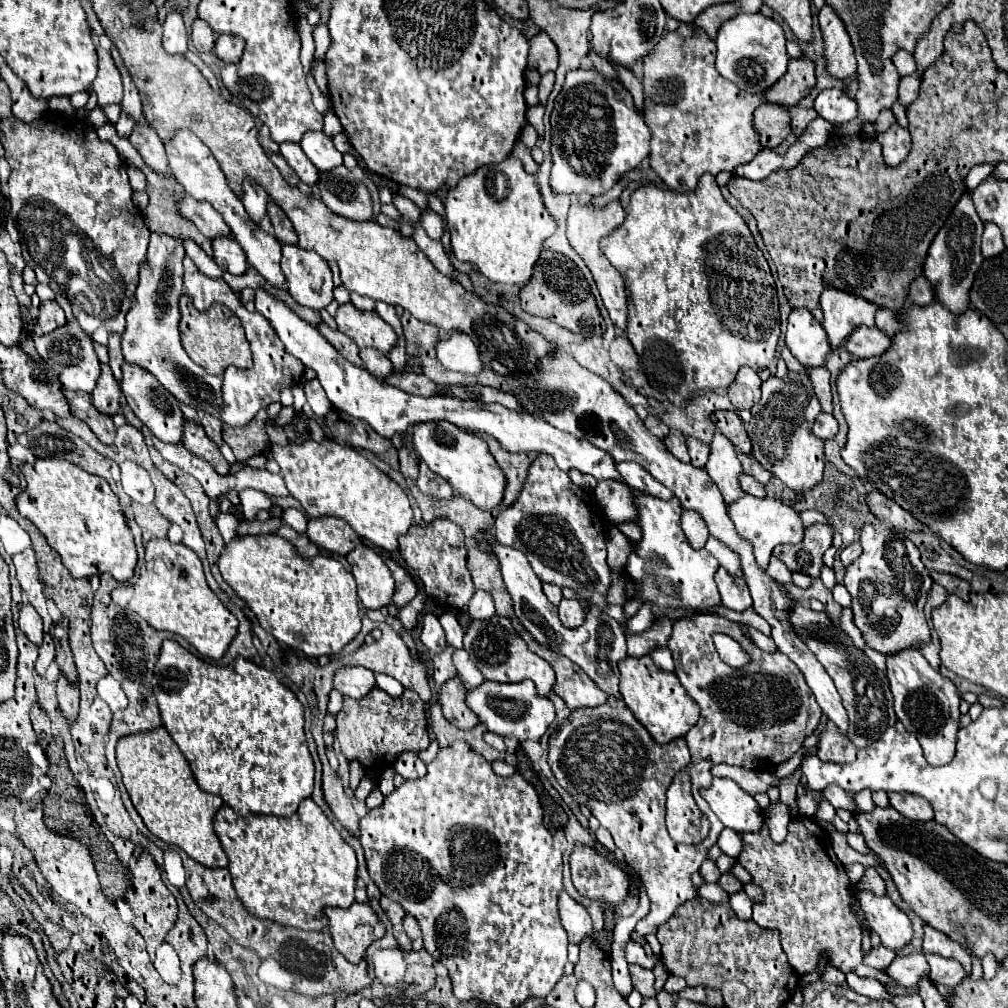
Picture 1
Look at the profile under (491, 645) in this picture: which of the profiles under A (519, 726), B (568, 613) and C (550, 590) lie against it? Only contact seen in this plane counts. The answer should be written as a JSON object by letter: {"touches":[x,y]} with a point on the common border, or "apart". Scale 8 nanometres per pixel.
{"A":{"touches":[519,682]},"B":"apart","C":"apart"}

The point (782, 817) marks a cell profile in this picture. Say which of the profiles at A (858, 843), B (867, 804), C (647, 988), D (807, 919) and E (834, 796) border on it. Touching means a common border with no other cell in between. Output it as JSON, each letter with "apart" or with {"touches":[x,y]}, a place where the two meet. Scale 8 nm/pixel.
{"A":"apart","B":"apart","C":"apart","D":{"touches":[785,836]},"E":"apart"}

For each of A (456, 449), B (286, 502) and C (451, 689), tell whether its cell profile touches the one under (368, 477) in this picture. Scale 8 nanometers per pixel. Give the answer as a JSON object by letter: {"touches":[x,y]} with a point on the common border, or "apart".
{"A":"apart","B":{"touches":[301,505]},"C":"apart"}

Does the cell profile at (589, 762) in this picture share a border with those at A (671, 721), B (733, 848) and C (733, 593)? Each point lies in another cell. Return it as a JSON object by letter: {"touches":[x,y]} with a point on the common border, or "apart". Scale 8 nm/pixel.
{"A":{"touches":[645,727]},"B":{"touches":[719,834]},"C":"apart"}

